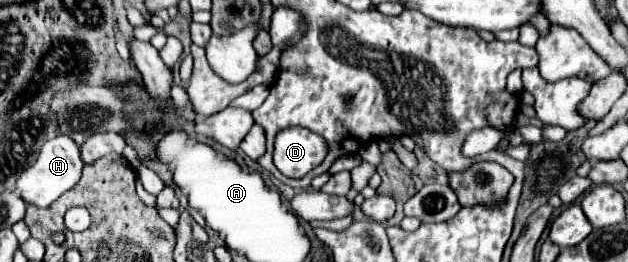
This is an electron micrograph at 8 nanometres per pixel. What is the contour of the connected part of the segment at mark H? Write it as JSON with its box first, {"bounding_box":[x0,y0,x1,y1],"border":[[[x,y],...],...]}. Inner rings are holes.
{"bounding_box":[16,135,84,207],"border":[[[58,135],[56,139],[48,141],[42,147],[36,163],[32,167],[24,169],[24,173],[20,175],[20,179],[16,183],[18,193],[26,203],[32,203],[32,205],[38,205],[38,207],[48,207],[62,193],[70,191],[78,183],[78,179],[82,177],[82,169],[84,169],[84,163],[82,163],[82,157],[80,157],[78,143],[74,143],[74,139],[70,139],[66,135]]]}

